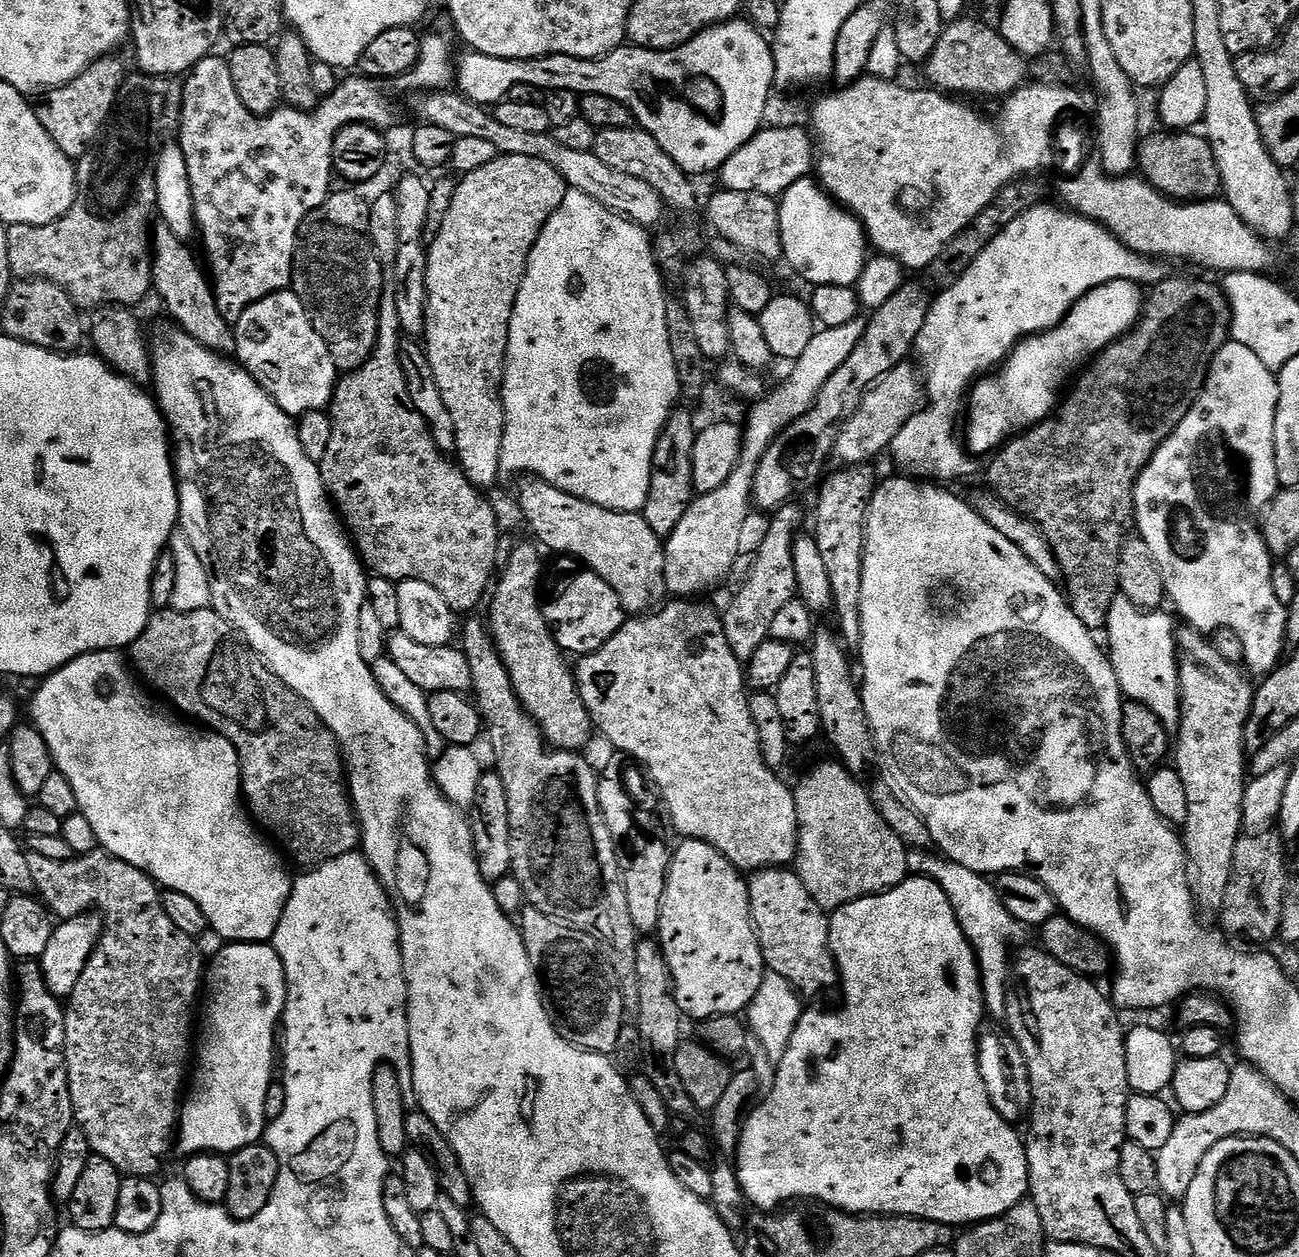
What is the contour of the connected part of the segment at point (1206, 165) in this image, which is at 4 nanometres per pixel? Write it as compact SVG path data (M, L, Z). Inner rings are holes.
M1159 130L1153 136L1145 135L1138 144L1138 168L1143 179L1153 184L1156 189L1177 202L1199 202L1215 200L1221 195L1220 171L1214 158L1214 150L1203 135L1195 136L1192 130Z

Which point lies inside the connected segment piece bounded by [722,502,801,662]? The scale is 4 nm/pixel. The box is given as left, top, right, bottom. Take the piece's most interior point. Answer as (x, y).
(772, 583)

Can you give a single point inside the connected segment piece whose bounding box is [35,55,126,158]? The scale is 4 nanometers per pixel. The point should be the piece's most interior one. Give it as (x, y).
(75, 115)

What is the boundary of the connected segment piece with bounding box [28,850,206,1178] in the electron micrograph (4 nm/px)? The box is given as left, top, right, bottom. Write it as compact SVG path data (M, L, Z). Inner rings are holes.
M97 850L85 856L73 855L71 860L63 860L62 862L54 862L54 858L42 858L42 854L34 854L29 851L28 861L30 862L30 878L35 895L45 905L51 906L61 921L73 920L75 916L82 916L95 910L102 917L107 931L109 928L110 931L116 932L116 936L101 935L100 941L96 943L96 949L93 950L91 958L86 962L86 970L82 970L82 978L78 978L78 986L74 986L64 1013L66 1038L64 1039L63 1053L64 1061L68 1067L68 1089L72 1099L75 1127L80 1128L82 1134L86 1134L86 1142L90 1142L93 1153L106 1158L106 1162L110 1162L110 1166L117 1168L124 1176L155 1177L157 1175L155 1172L163 1166L168 1151L174 1148L174 1137L178 1132L182 1089L186 1084L186 1073L189 1071L190 1057L194 1052L194 1021L198 1016L196 999L200 996L200 1000L202 996L206 959L199 953L196 945L197 937L182 934L182 930L178 930L178 926L174 926L174 922L170 922L170 918L162 906L162 892L156 881L148 873L130 866L125 860L120 860L117 856L112 856L103 850Z

